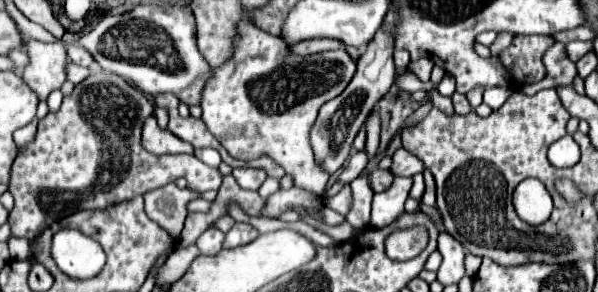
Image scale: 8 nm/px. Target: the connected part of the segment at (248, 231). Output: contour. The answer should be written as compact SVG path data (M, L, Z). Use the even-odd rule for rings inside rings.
M234 223L234 227L226 233L226 241L224 247L238 247L238 245L246 245L250 241L254 241L258 237L258 231L250 225L250 223Z

